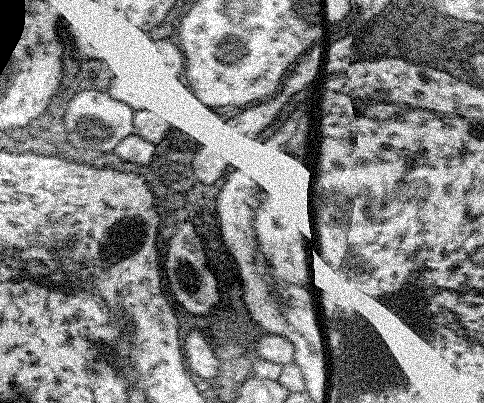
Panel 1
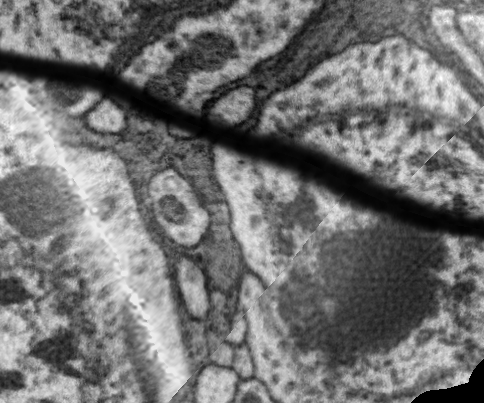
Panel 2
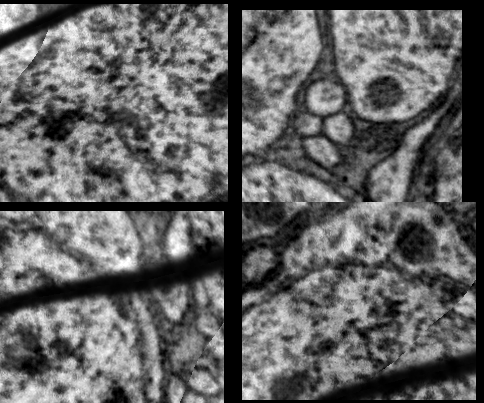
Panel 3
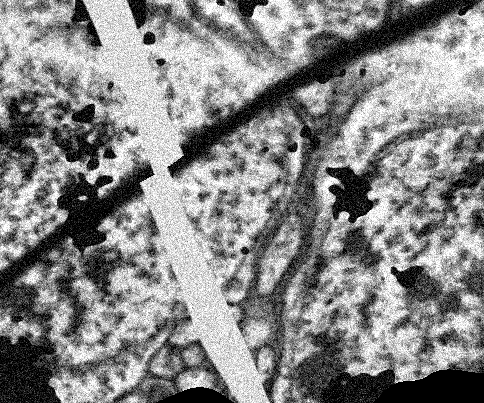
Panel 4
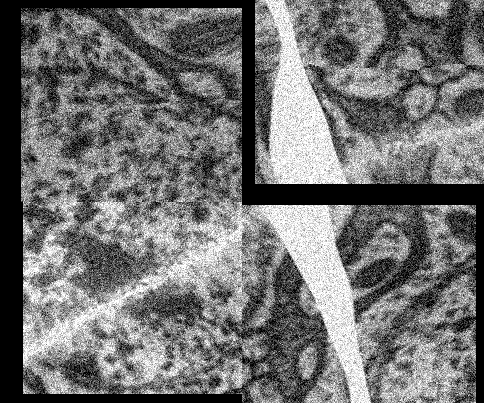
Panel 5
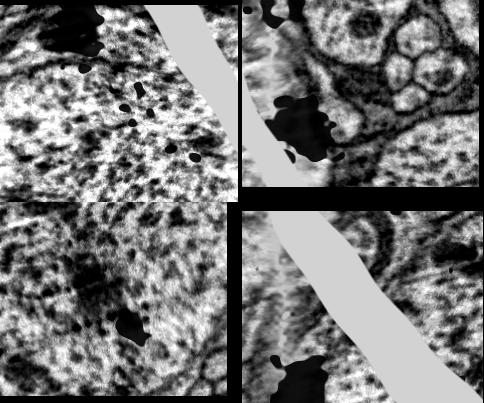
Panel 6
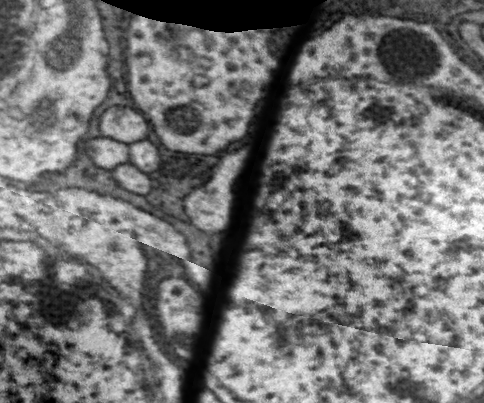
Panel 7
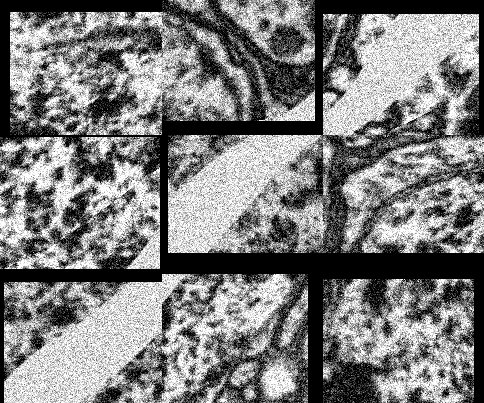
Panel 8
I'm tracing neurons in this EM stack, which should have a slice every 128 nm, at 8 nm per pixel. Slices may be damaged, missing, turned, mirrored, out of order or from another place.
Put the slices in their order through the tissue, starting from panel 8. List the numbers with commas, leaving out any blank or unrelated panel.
8, 4, 3, 7, 6, 5, 1, 2

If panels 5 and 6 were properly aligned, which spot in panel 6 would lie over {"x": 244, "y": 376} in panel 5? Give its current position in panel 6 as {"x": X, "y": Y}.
{"x": 206, "y": 389}

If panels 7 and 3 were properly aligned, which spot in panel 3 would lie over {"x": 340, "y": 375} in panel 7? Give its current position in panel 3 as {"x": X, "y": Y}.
{"x": 102, "y": 160}

